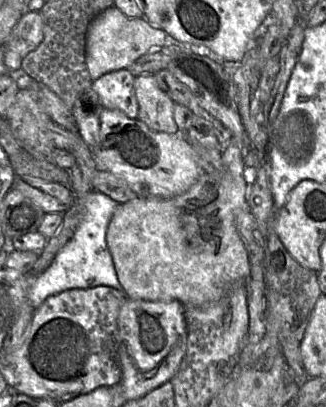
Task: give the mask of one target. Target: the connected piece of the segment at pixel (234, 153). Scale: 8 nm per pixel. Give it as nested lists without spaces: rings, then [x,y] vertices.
[[[231,138],[227,146],[222,149],[225,170],[218,175],[202,173],[199,179],[184,193],[172,198],[138,196],[125,203],[119,203],[110,218],[106,230],[106,245],[110,252],[121,290],[128,299],[142,299],[148,301],[177,301],[184,307],[195,307],[218,300],[236,282],[245,282],[250,272],[248,255],[243,241],[235,225],[235,213],[239,208],[247,208],[246,202],[246,166],[243,158],[243,144],[240,140]]]

